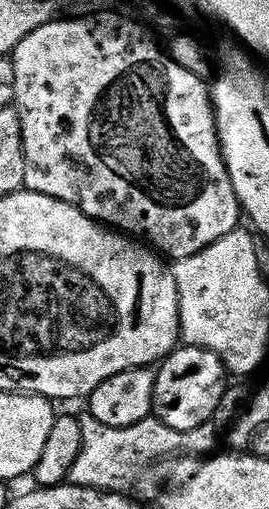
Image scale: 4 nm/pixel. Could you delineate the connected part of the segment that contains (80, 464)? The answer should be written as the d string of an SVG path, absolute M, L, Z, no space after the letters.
M88 410L77 413L80 422L80 454L72 462L69 483L76 486L99 488L105 492L126 490L133 485L141 472L155 460L169 458L175 454L210 454L215 451L213 427L203 426L192 430L172 430L164 426L155 416L148 415L132 426L104 426Z

